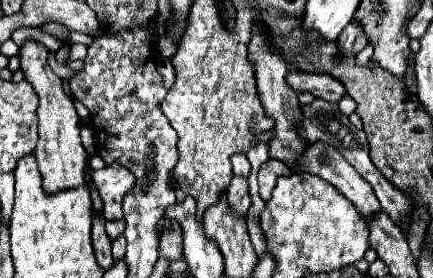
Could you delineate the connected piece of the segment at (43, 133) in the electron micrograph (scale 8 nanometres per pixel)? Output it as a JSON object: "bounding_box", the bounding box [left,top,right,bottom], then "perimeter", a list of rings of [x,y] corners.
{"bounding_box":[20,41,88,195],"perimeter":[[[26,41],[26,45],[22,45],[20,49],[20,67],[26,75],[26,81],[32,83],[34,91],[40,97],[40,107],[38,107],[40,141],[34,149],[34,157],[40,167],[42,187],[46,189],[48,195],[54,195],[58,191],[84,185],[84,167],[88,165],[88,153],[80,141],[80,129],[78,129],[80,117],[76,113],[76,107],[72,99],[64,93],[62,79],[52,73],[46,57],[48,57],[48,49],[36,41]]]}

